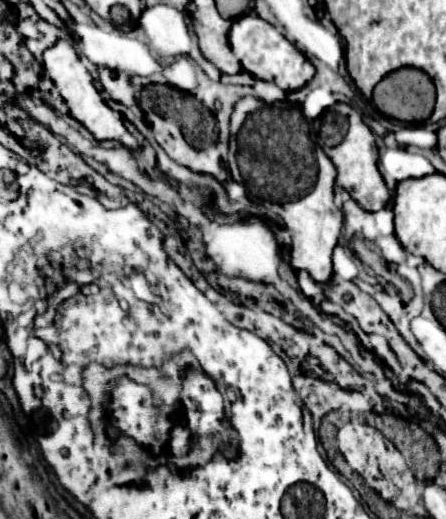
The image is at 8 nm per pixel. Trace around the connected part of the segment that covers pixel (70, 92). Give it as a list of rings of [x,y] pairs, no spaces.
[[[59,40],[55,46],[47,48],[43,52],[43,66],[45,66],[47,76],[55,82],[57,90],[61,92],[63,100],[67,102],[69,114],[75,120],[79,120],[97,140],[117,140],[117,142],[121,142],[121,144],[125,144],[129,148],[133,146],[133,136],[123,126],[121,116],[105,104],[105,100],[101,98],[101,94],[97,92],[97,88],[93,84],[91,74],[87,72],[87,68],[83,66],[83,62],[79,60],[77,52],[73,50],[73,46],[69,42]]]

